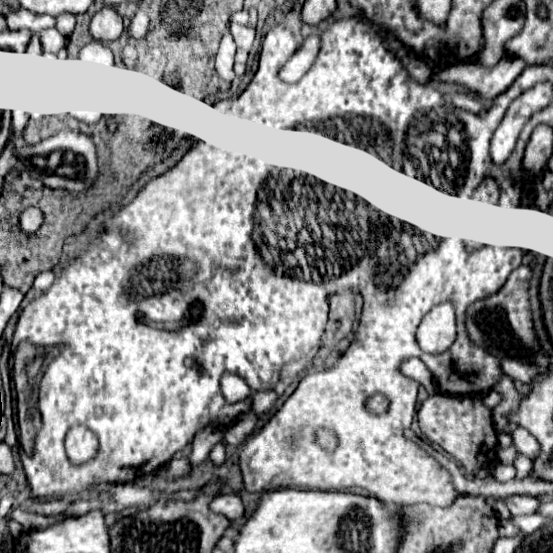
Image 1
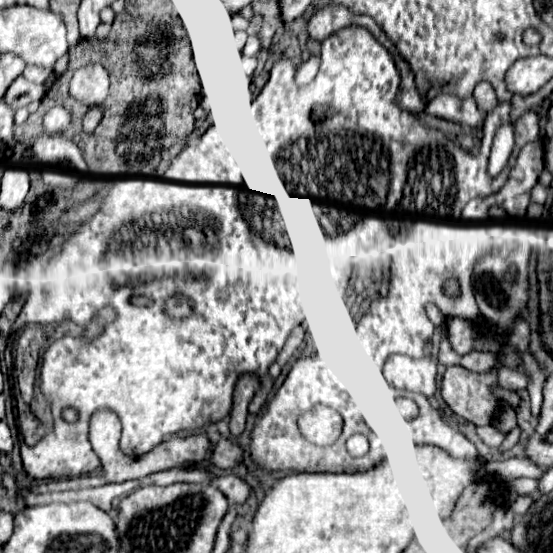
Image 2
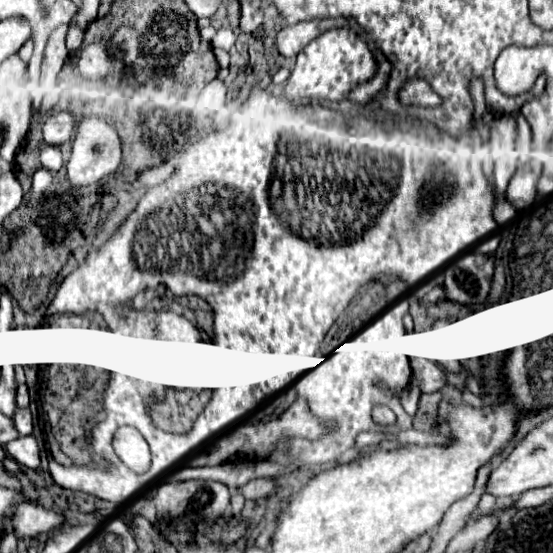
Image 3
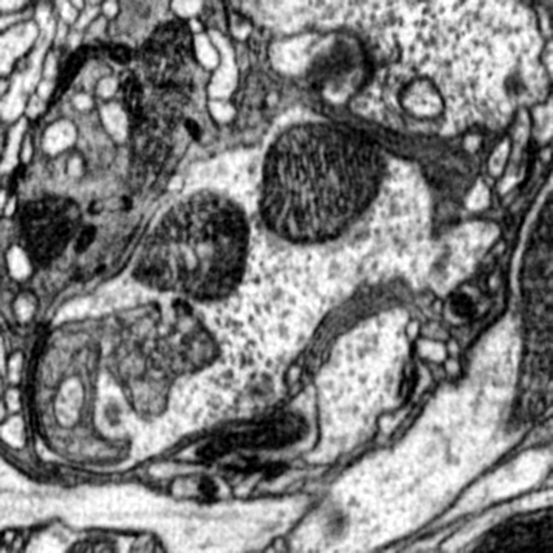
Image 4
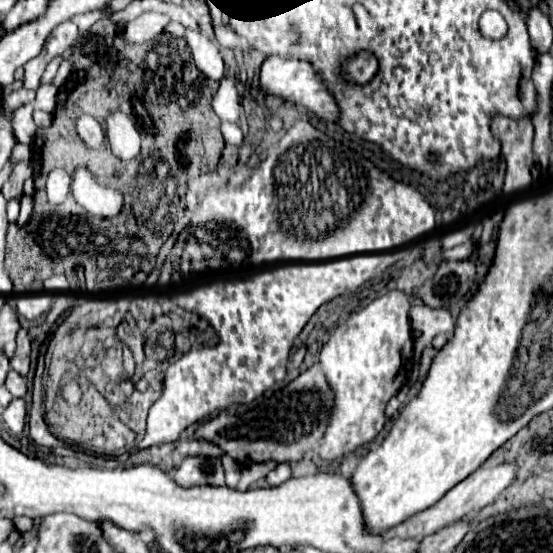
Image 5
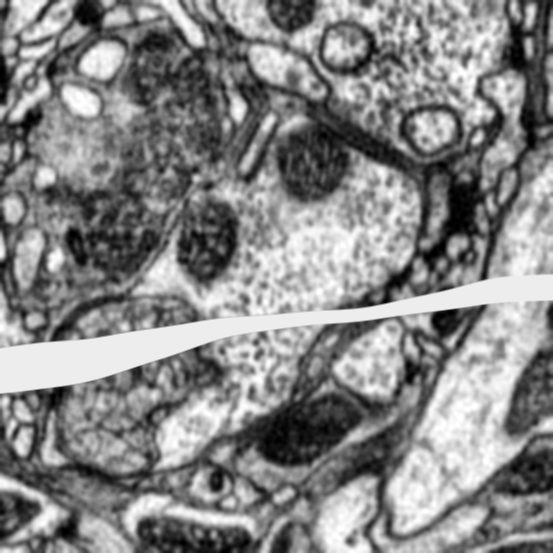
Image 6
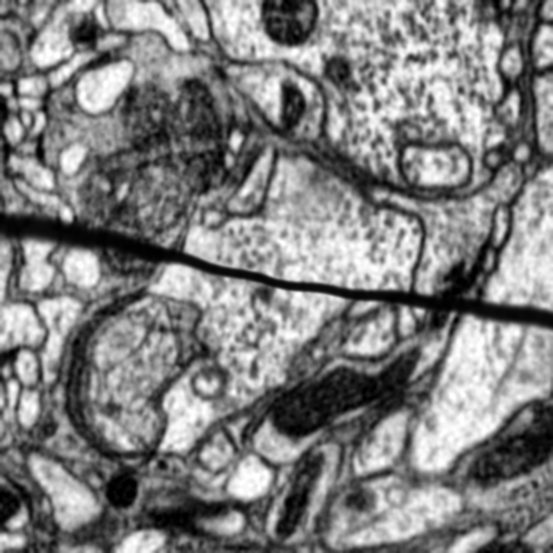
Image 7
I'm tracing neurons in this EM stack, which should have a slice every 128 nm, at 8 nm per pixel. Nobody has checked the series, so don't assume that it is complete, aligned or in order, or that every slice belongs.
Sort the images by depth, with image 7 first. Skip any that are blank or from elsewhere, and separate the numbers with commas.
7, 6, 5, 4, 3, 2, 1

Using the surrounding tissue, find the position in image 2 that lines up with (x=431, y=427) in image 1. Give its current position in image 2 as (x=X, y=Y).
(x=451, y=395)

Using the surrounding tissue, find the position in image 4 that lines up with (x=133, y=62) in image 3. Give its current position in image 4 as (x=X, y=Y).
(x=137, y=70)

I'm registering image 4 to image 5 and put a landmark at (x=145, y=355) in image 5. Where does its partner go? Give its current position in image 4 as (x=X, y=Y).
(x=149, y=373)

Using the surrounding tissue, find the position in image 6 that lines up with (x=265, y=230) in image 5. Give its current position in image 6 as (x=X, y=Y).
(x=260, y=205)

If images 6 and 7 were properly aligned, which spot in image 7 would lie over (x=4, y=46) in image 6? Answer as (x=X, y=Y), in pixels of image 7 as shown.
(x=3, y=79)

